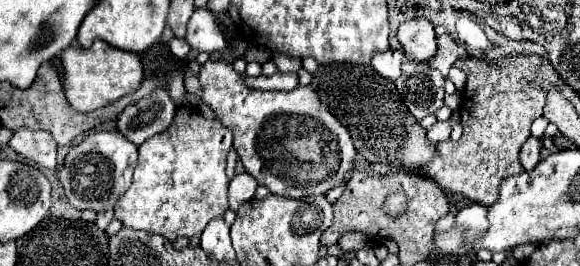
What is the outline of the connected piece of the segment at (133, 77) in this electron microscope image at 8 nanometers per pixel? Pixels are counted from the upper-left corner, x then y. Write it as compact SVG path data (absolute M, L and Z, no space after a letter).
M95 40L91 48L77 48L69 46L61 54L61 66L63 66L63 92L77 112L93 112L97 108L103 108L117 98L131 94L139 88L143 80L143 66L135 52L119 50L109 46L103 40Z

